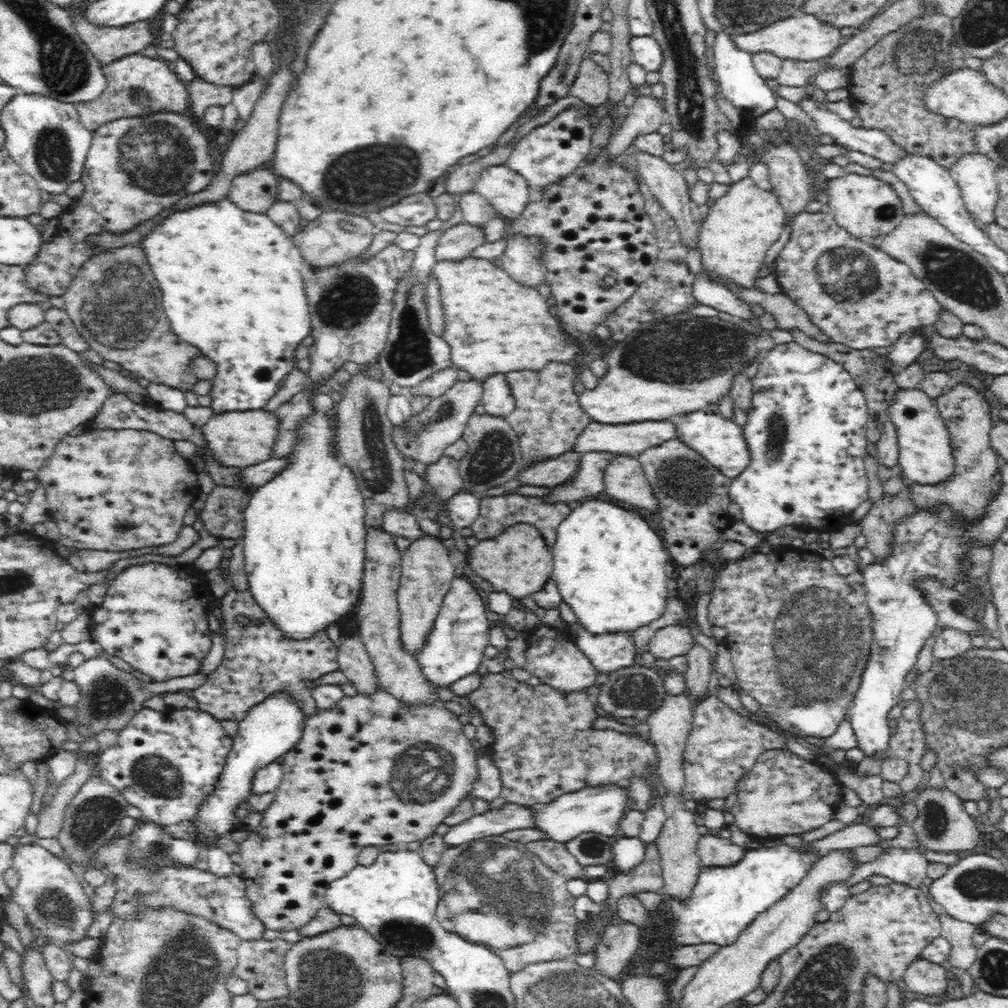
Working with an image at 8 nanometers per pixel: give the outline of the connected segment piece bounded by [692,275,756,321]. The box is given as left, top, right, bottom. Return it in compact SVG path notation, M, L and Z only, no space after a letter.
M698 275L693 280L692 298L694 305L706 304L710 308L732 315L732 319L737 321L749 321L756 318L753 316L750 306L736 298L730 289L710 280L710 278Z

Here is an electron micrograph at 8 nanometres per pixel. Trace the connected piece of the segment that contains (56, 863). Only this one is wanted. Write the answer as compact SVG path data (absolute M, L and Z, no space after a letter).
M29 843L13 846L9 862L16 869L19 881L7 898L24 911L29 924L56 941L82 940L93 917L92 906L64 857L54 856L37 843Z

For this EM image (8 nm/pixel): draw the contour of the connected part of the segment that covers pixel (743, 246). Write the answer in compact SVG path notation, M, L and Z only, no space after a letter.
M746 176L744 180L732 183L730 190L716 201L716 204L707 210L708 216L700 224L701 264L709 274L719 276L721 280L733 282L744 288L754 288L758 278L756 275L764 266L764 257L766 257L767 251L782 235L785 213L780 205L780 200L776 194L758 188L752 178Z

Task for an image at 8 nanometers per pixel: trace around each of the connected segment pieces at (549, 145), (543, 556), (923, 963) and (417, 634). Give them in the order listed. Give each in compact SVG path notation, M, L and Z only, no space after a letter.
M564 109L545 125L540 125L524 135L516 144L514 152L507 158L506 165L520 174L530 187L538 191L546 185L560 181L576 170L591 151L592 129L588 119L581 118L576 111Z
M531 524L509 526L496 538L480 541L471 548L471 567L479 578L490 582L496 592L504 592L512 600L520 600L542 590L551 578L553 561L551 548L546 546L540 531Z
M916 958L908 964L903 974L907 991L928 996L942 996L946 994L946 970L938 963Z
M427 533L412 541L408 549L403 552L401 585L397 592L402 620L403 647L414 655L426 634L432 629L432 624L440 610L444 595L451 587L454 575L454 564L450 562L450 553L442 543L441 537L434 537Z

